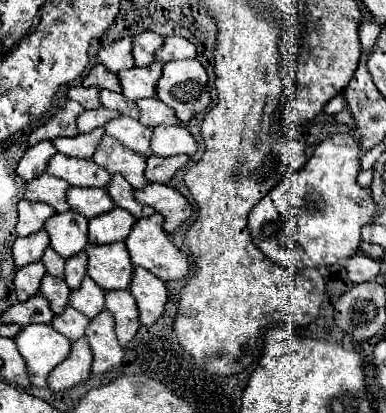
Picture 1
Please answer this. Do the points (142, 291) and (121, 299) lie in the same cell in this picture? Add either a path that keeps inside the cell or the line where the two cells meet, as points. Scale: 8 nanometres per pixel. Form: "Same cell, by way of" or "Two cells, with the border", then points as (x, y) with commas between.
Two cells, with the border (129, 290), (132, 293), (132, 296), (134, 296), (134, 298), (136, 299), (136, 304), (139, 310), (140, 322), (143, 324), (143, 327)

